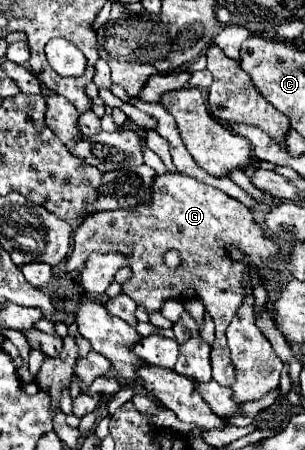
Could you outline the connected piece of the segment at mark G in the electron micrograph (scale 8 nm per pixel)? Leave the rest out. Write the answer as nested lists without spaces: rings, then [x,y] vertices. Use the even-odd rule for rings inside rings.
[[[182,172],[156,176],[152,200],[150,204],[142,204],[142,208],[96,212],[90,220],[84,220],[74,232],[74,252],[66,262],[66,270],[80,270],[90,252],[128,254],[128,266],[134,276],[124,284],[124,294],[128,294],[136,304],[142,304],[148,314],[162,312],[166,300],[188,300],[196,296],[202,300],[206,312],[216,324],[210,362],[212,378],[220,386],[234,384],[234,364],[230,364],[226,328],[234,318],[238,304],[242,304],[242,296],[246,296],[246,286],[252,288],[250,270],[254,270],[260,280],[266,278],[276,286],[284,284],[278,270],[266,268],[266,262],[280,260],[280,246],[264,234],[252,212],[222,190]],[[232,246],[244,254],[246,264],[230,258]],[[168,250],[178,250],[182,254],[182,268],[166,268],[164,254]]]

